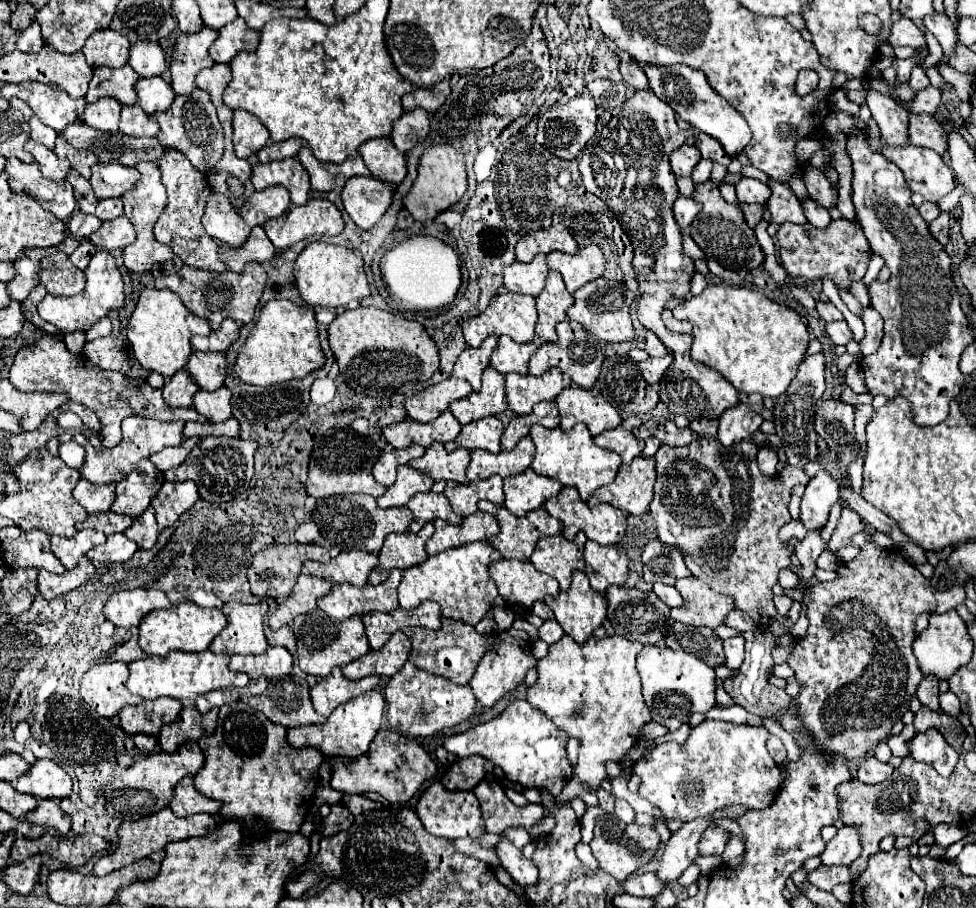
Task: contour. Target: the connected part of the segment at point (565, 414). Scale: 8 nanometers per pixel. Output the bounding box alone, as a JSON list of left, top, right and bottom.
[557,387,621,437]

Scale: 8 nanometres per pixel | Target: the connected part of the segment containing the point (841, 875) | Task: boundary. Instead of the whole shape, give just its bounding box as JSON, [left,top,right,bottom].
[809,865,851,891]

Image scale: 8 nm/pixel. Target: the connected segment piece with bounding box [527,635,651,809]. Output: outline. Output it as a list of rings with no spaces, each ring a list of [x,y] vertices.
[[[565,635],[549,645],[547,657],[539,659],[539,677],[537,683],[527,689],[527,701],[571,739],[579,741],[579,761],[573,769],[573,779],[565,785],[561,795],[555,797],[555,809],[569,805],[581,793],[581,785],[599,787],[607,775],[605,763],[621,761],[623,755],[637,745],[641,727],[651,721],[635,669],[635,657],[641,649],[641,643],[633,643],[619,635],[605,639],[591,637],[585,645],[577,645]]]

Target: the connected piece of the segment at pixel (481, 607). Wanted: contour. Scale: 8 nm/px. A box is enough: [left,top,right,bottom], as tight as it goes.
[399,543,501,625]

